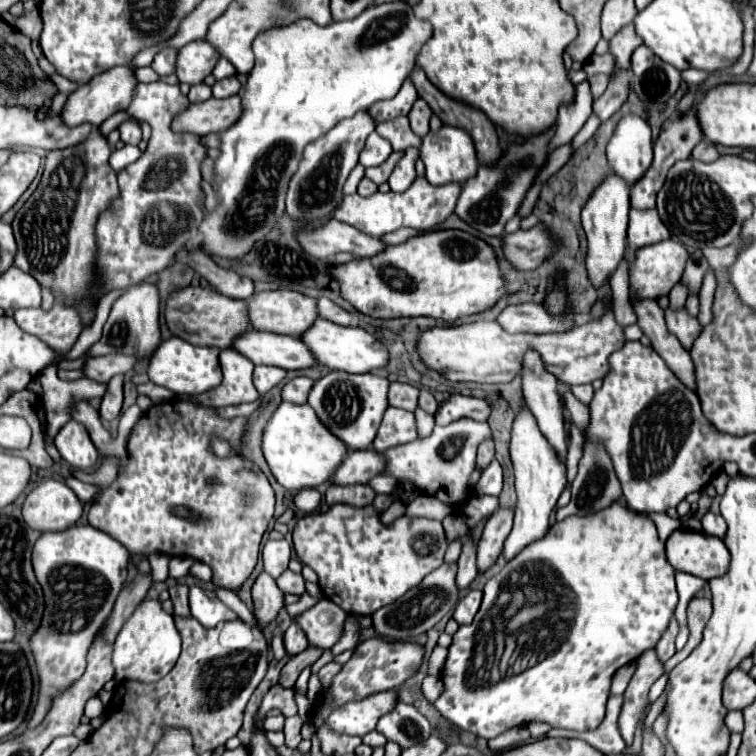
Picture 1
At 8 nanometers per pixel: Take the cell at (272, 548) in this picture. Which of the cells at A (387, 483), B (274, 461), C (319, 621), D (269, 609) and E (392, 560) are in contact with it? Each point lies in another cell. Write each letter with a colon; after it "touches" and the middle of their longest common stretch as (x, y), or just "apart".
A: apart
B: apart
C: apart
D: touches (269, 574)
E: touches (292, 543)

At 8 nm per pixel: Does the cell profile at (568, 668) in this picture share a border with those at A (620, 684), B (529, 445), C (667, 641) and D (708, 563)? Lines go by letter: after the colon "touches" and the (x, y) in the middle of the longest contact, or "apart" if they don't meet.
A: touches (616, 672)
B: touches (527, 546)
C: touches (664, 632)
D: touches (668, 560)

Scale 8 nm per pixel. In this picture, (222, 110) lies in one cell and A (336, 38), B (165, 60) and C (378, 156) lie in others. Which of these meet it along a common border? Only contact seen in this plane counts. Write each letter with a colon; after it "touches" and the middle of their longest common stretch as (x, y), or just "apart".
A: touches (237, 118)
B: apart
C: apart

